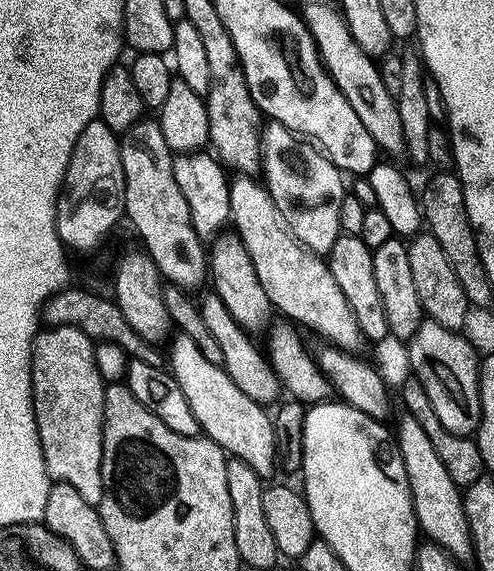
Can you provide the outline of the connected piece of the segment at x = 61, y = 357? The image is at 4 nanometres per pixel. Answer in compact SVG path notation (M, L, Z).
M72 327L40 330L31 346L31 396L47 474L54 482L73 485L85 501L96 505L103 496L104 386L95 360L95 343L88 335Z

